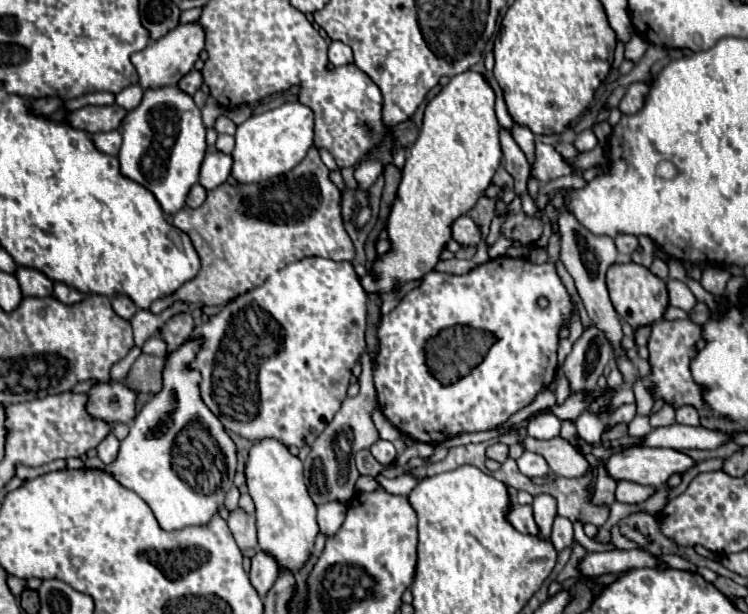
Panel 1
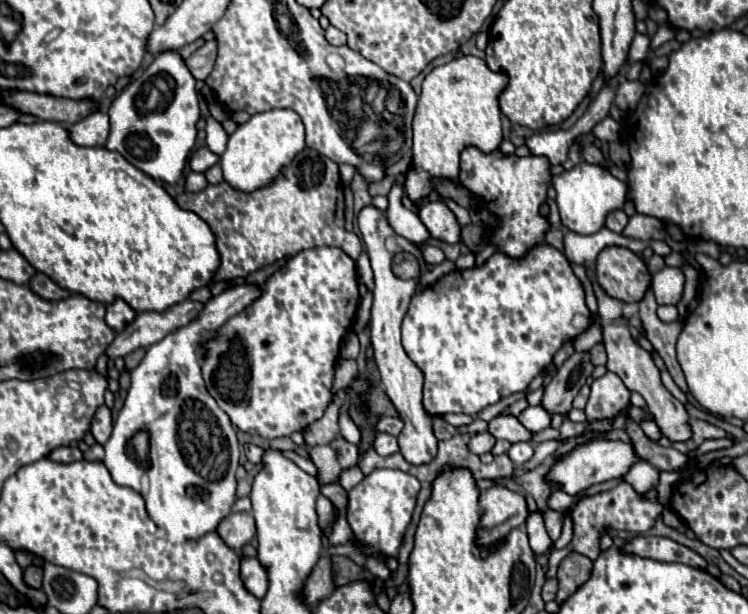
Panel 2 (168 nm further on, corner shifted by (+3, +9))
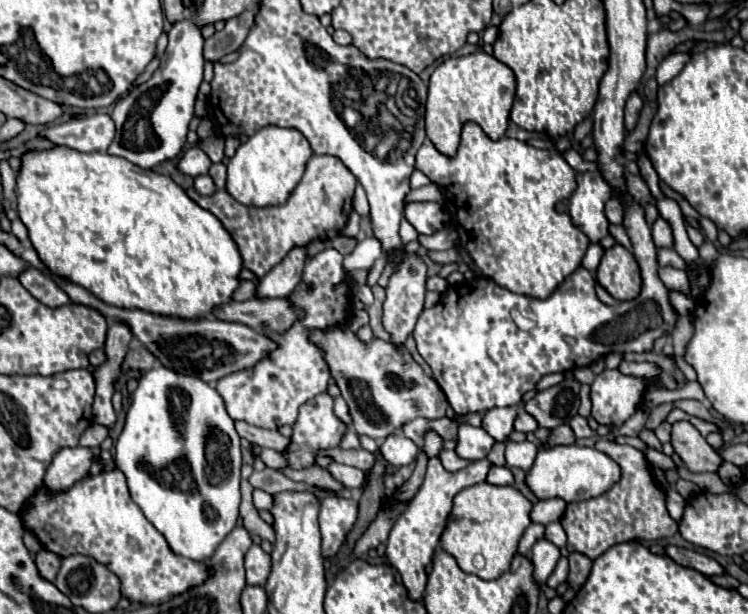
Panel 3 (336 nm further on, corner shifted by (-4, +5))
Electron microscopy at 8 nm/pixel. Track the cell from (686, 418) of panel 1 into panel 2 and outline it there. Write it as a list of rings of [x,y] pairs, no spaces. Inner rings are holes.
[[[649,290],[645,294],[645,298],[639,302],[639,318],[641,318],[641,326],[645,330],[645,336],[647,340],[653,344],[653,348],[659,352],[659,356],[663,358],[669,374],[673,376],[675,384],[679,386],[679,390],[683,394],[689,392],[687,388],[687,382],[685,382],[685,376],[683,376],[683,370],[675,358],[675,344],[677,344],[677,338],[683,330],[683,324],[681,322],[661,322],[655,314],[657,310],[657,302],[653,298],[653,292]]]

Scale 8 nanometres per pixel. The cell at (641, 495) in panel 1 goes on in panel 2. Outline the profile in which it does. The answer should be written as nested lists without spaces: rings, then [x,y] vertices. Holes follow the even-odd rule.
[[[621,480],[617,486],[613,486],[607,492],[599,492],[599,494],[579,500],[573,508],[573,540],[569,544],[569,550],[595,560],[599,556],[599,534],[603,532],[603,528],[647,532],[655,524],[655,518],[661,514],[663,506],[655,506],[653,492],[649,492],[645,496],[647,498],[637,494],[629,482]]]

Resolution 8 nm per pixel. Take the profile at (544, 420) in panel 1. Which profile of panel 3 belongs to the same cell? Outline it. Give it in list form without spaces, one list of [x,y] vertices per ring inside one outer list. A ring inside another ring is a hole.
[[[520,410],[516,420],[514,420],[514,430],[518,430],[518,432],[534,432],[536,428],[538,428],[538,424],[534,422],[534,418],[530,418],[530,414]]]

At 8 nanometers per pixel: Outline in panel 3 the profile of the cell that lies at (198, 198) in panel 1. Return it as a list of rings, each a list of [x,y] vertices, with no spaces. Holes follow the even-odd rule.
[[[196,176],[194,178],[194,188],[202,196],[208,196],[208,194],[214,194],[216,192],[216,186],[214,186],[214,182],[212,182],[210,176]]]

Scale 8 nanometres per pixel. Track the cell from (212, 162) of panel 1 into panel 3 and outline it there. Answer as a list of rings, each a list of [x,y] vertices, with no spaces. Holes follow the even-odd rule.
[[[188,148],[182,152],[182,156],[178,158],[178,170],[182,174],[188,174],[188,176],[200,176],[200,174],[208,174],[208,168],[210,168],[210,158],[200,150],[200,148]]]

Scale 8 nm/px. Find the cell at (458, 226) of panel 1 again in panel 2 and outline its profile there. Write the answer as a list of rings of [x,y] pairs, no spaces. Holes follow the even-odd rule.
[[[427,202],[419,208],[419,218],[433,238],[443,242],[461,242],[461,224],[453,210],[443,202]]]

